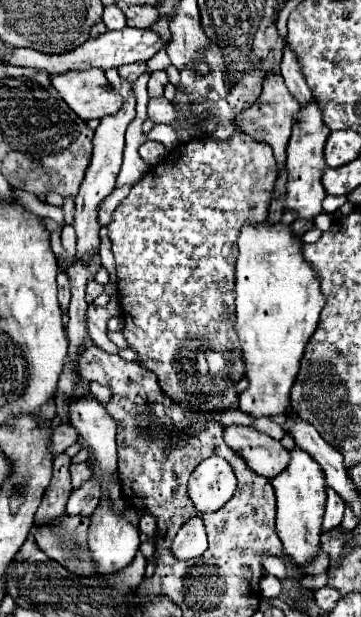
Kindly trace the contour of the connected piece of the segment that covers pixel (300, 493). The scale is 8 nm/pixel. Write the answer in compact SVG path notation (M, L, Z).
M300 448L292 450L292 460L288 468L272 480L278 512L276 512L276 534L282 540L284 554L292 558L296 566L310 564L320 554L320 536L322 536L322 518L326 504L326 480L320 466L312 456Z

